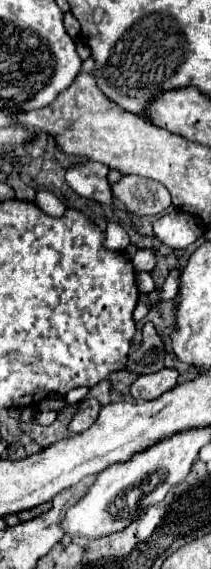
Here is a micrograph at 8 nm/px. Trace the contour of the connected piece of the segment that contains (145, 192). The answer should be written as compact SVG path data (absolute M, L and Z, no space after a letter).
M125 174L109 188L111 194L125 204L127 212L135 216L155 216L171 206L169 190L151 178Z

